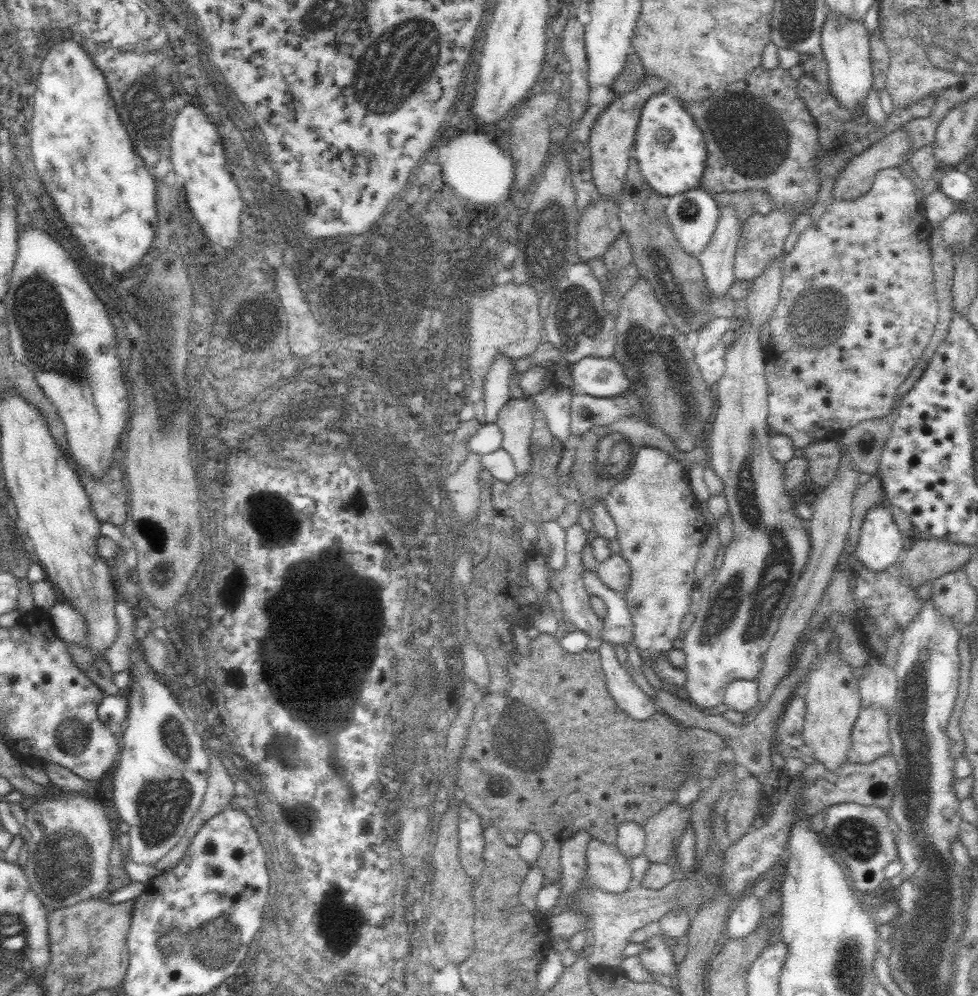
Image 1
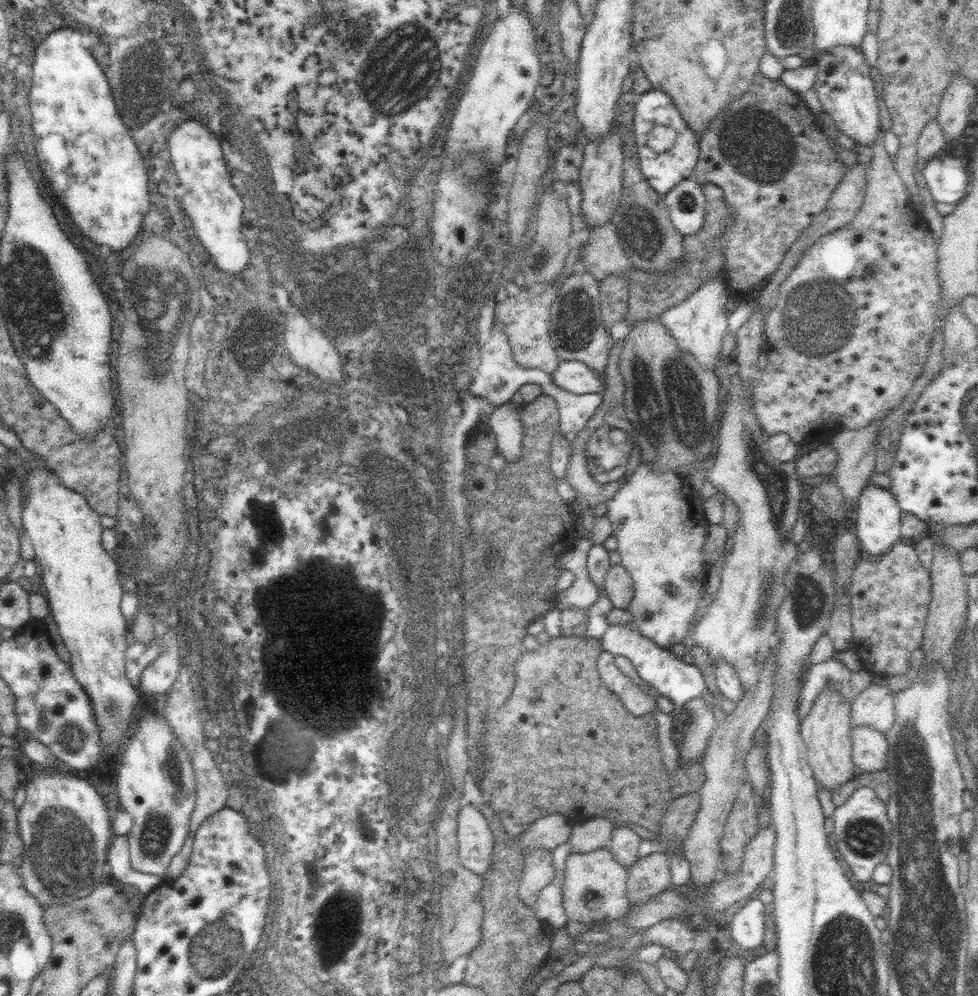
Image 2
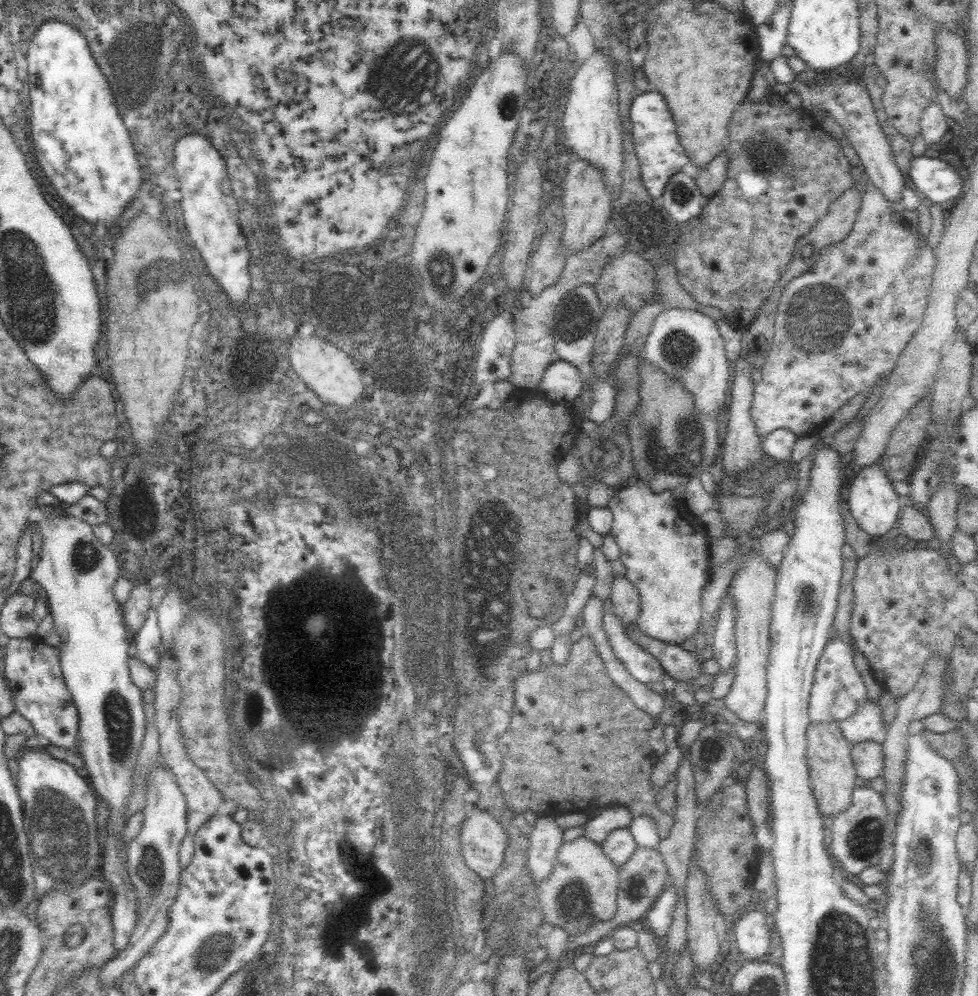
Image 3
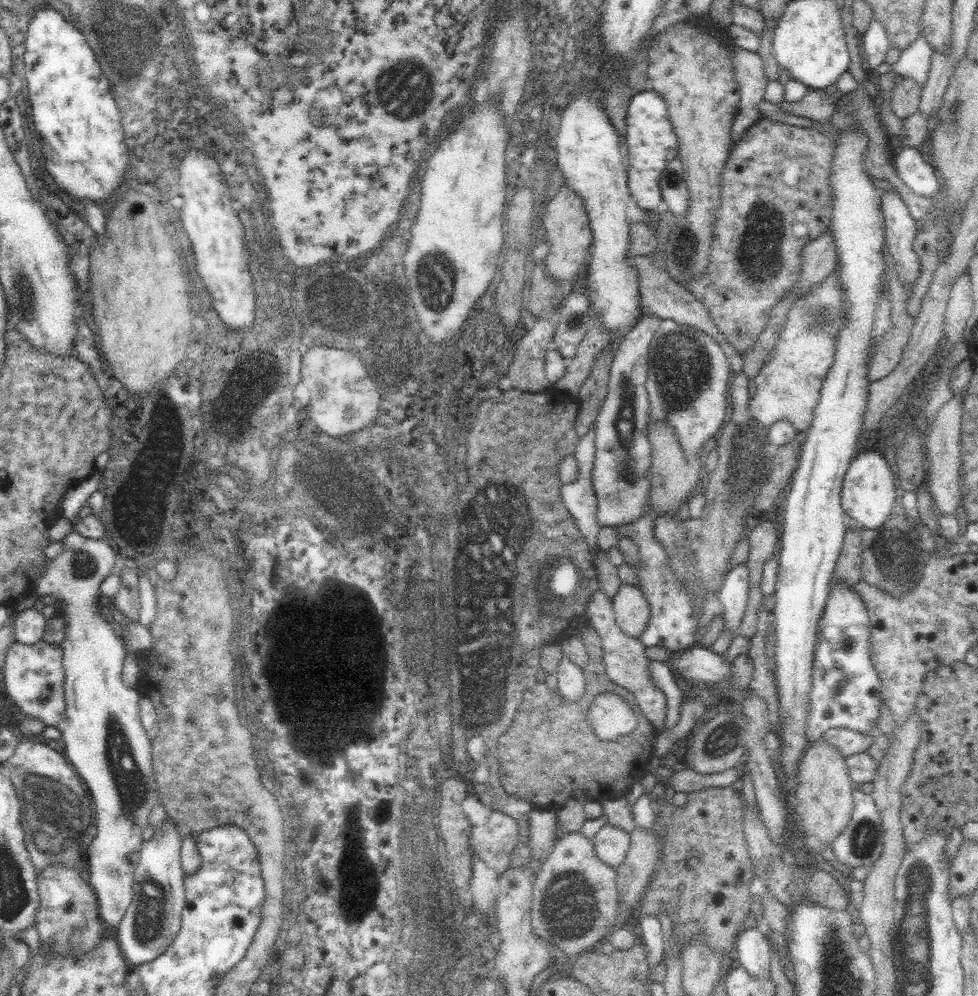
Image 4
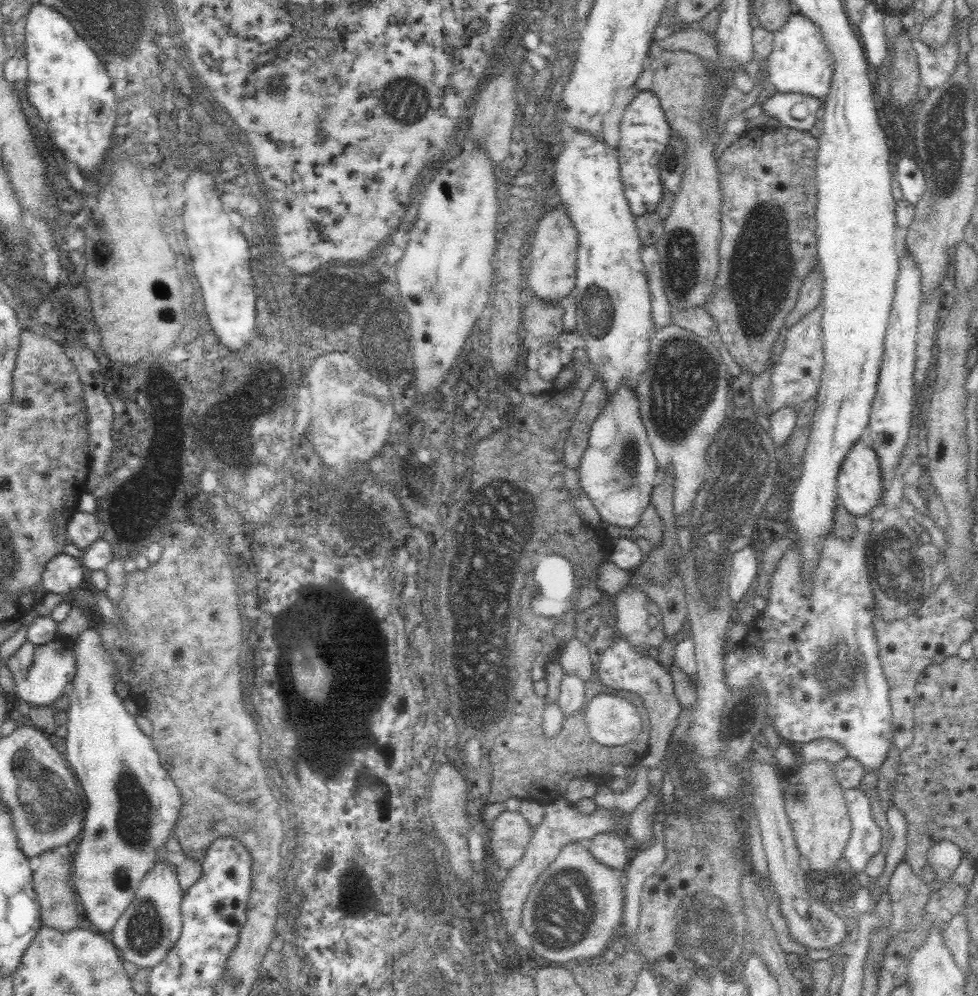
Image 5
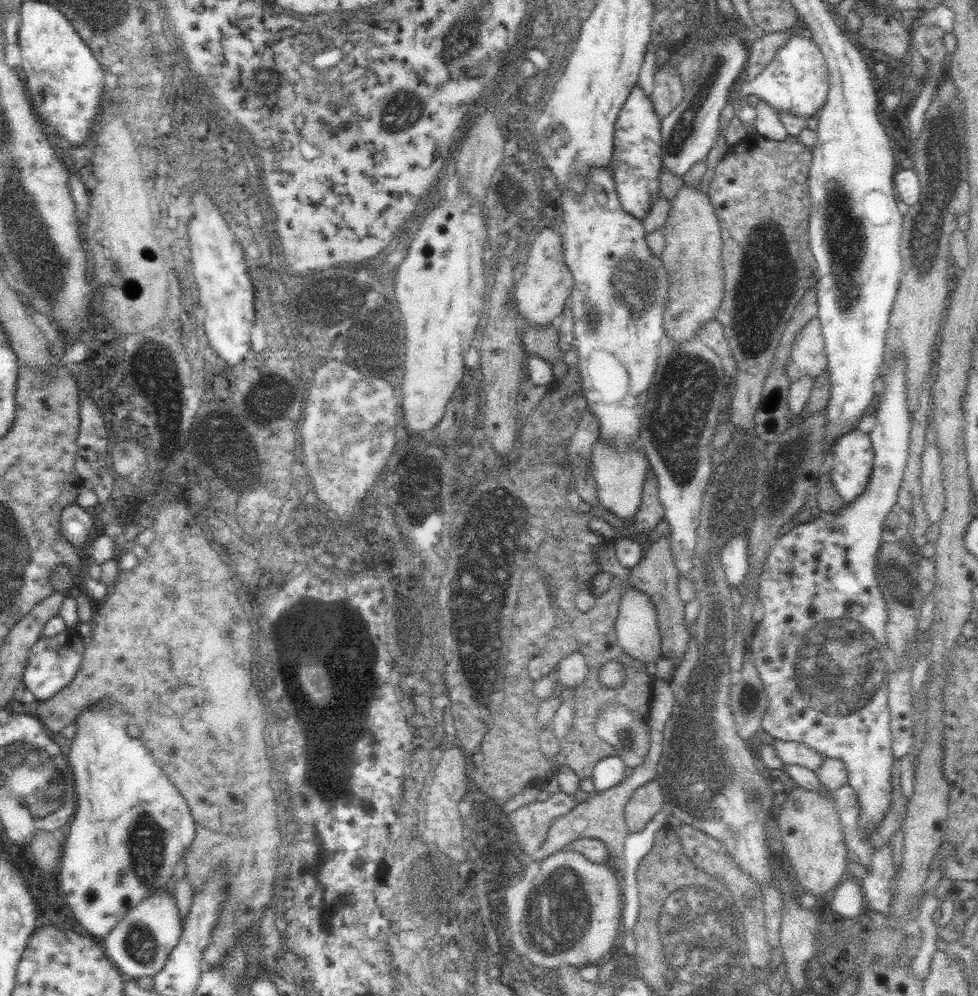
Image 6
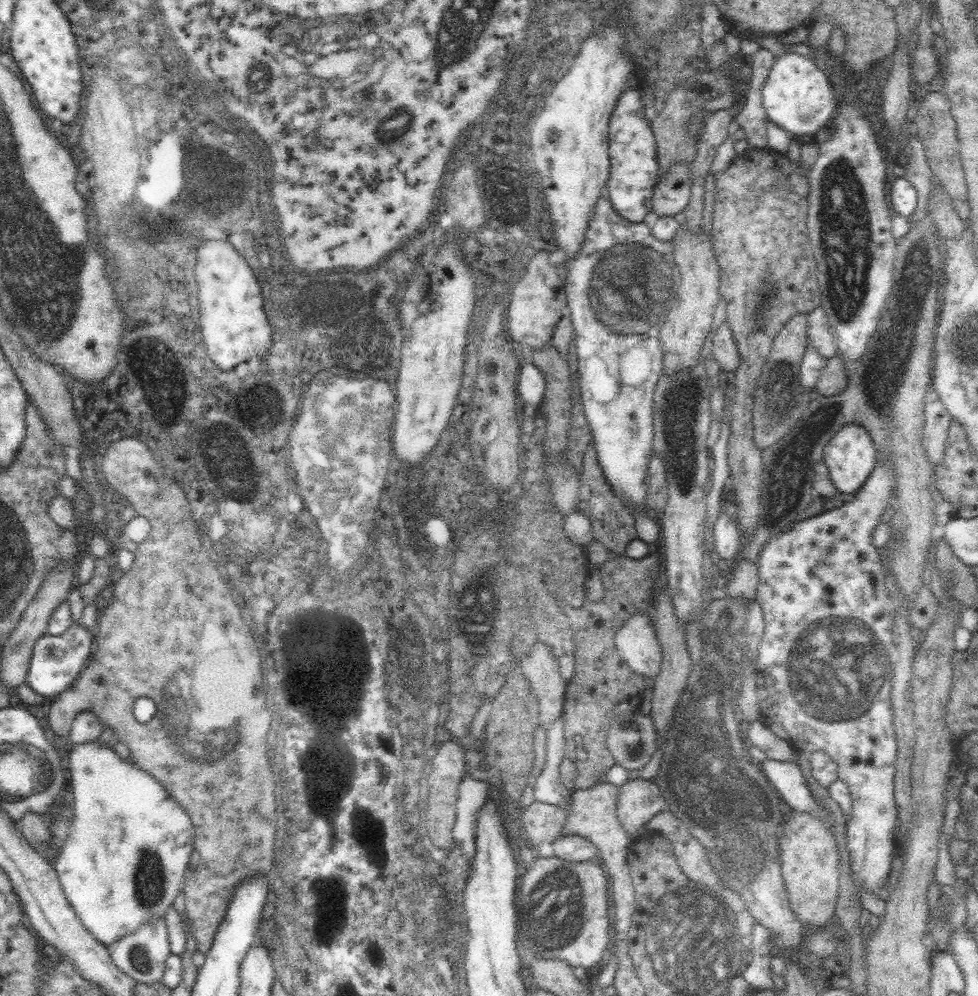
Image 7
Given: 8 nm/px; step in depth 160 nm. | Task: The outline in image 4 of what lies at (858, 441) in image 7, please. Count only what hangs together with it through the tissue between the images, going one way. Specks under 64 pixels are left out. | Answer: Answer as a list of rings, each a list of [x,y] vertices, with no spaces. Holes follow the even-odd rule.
[[[874,450],[856,454],[843,478],[841,505],[845,516],[860,528],[872,529],[882,526],[896,510],[896,487],[888,456]]]

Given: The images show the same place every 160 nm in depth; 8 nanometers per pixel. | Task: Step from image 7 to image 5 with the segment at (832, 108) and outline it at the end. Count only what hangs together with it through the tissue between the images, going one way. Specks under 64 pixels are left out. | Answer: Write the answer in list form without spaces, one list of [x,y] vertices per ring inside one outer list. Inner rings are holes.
[[[800,12],[793,13],[778,33],[774,33],[774,48],[767,58],[768,79],[778,92],[800,92],[826,101],[834,76],[834,61],[826,47],[822,30]]]

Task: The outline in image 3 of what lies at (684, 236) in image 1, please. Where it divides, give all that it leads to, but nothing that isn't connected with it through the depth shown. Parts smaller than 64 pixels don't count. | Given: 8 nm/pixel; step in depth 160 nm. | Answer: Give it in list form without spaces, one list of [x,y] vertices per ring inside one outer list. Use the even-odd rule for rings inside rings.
[[[688,161],[680,172],[671,176],[659,200],[670,219],[678,224],[686,224],[697,217],[709,202],[710,198],[703,196],[695,184],[694,175],[697,171],[695,163]]]

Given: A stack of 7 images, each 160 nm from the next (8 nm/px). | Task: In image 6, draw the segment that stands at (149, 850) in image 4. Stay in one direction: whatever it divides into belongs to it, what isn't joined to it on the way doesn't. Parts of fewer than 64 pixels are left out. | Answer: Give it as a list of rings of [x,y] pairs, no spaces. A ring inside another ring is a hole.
[[[165,888],[154,890],[128,914],[103,939],[102,945],[107,957],[123,975],[138,979],[154,976],[169,960],[169,954],[178,944],[183,924],[176,900]]]

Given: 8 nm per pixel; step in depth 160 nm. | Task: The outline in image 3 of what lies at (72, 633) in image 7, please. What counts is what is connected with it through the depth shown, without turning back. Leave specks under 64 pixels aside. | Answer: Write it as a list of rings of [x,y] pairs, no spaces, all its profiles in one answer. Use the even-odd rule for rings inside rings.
[[[36,635],[12,638],[5,647],[4,673],[13,694],[15,710],[28,719],[45,744],[62,746],[70,753],[79,743],[78,709],[64,683],[60,664],[60,649],[46,644]]]

